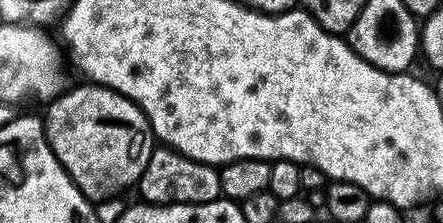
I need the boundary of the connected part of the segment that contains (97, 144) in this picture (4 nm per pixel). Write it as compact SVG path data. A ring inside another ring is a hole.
M71 86L47 106L46 140L86 199L112 199L137 184L152 157L156 140L148 117L128 97L107 87L82 86L86 87Z

